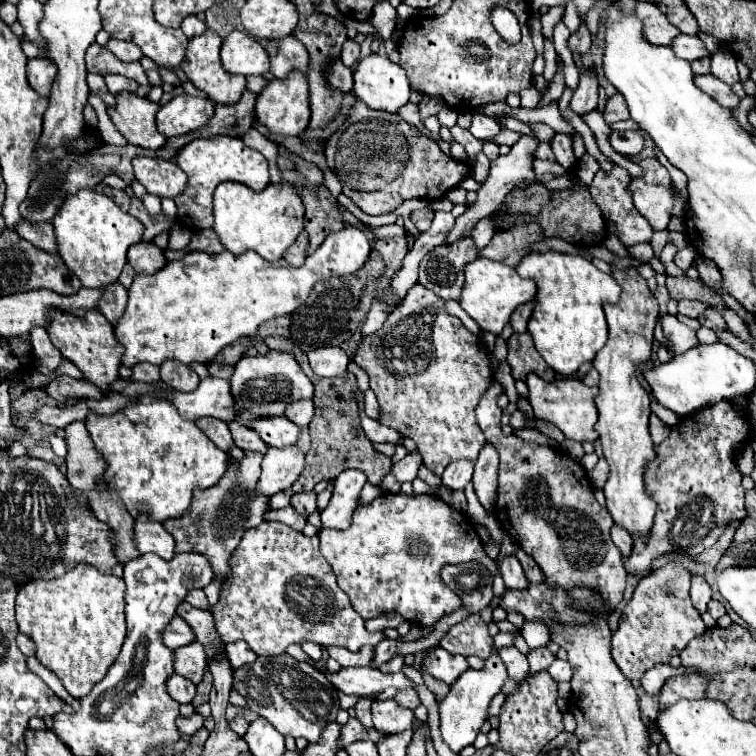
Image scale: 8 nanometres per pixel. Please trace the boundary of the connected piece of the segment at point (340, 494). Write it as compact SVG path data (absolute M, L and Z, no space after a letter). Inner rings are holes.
M350 469L350 471L340 473L340 477L334 481L330 505L320 513L322 527L346 529L352 523L352 515L356 511L360 491L364 485L366 485L366 477L358 469Z

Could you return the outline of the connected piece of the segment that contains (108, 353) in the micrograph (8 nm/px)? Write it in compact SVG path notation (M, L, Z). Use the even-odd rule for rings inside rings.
M52 311L50 317L52 323L48 327L48 333L54 347L58 347L64 359L72 361L84 373L86 381L94 383L100 391L108 391L108 387L120 377L118 369L120 359L124 355L124 347L114 335L114 327L106 321L106 317L100 311L92 311L86 317L72 317L64 311Z

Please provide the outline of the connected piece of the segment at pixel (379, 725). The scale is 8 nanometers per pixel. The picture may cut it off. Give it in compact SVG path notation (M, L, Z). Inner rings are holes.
M392 699L388 701L374 701L372 703L372 717L374 725L380 731L386 733L402 733L412 729L414 723L414 711L410 709L400 709Z

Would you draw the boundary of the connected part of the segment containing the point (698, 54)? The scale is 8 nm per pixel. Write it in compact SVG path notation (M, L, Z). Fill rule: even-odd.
M690 35L676 37L672 49L674 49L674 53L678 57L688 59L688 61L696 61L696 59L702 59L702 57L710 57L712 55L706 49L706 45L704 45L704 41L700 37L690 37Z

